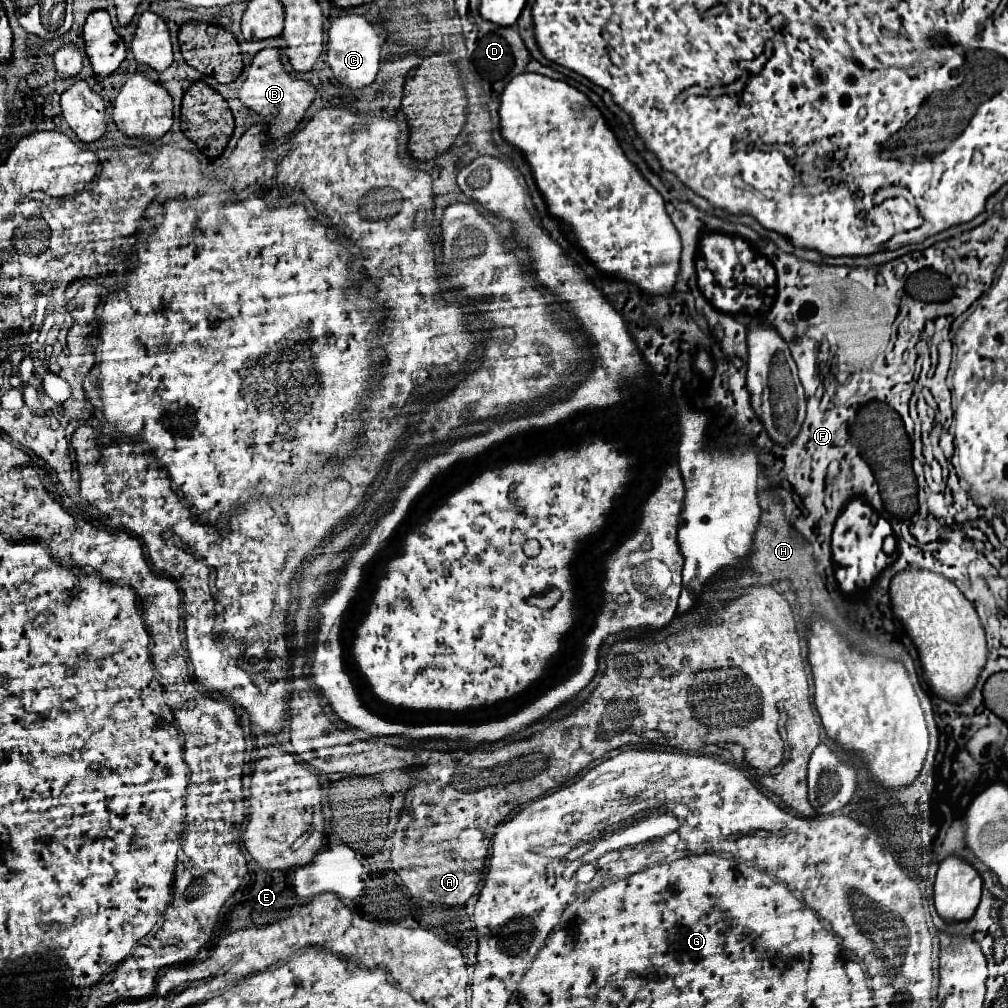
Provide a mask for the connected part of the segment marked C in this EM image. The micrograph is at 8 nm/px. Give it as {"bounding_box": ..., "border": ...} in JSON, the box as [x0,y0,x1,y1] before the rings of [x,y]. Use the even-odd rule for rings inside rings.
{"bounding_box":[327,14,383,88],"border":[[[343,14],[343,16],[335,18],[329,28],[329,42],[327,42],[327,62],[329,62],[335,78],[349,88],[369,86],[379,72],[381,44],[383,44],[383,36],[377,32],[375,24],[369,22],[365,16]]]}

